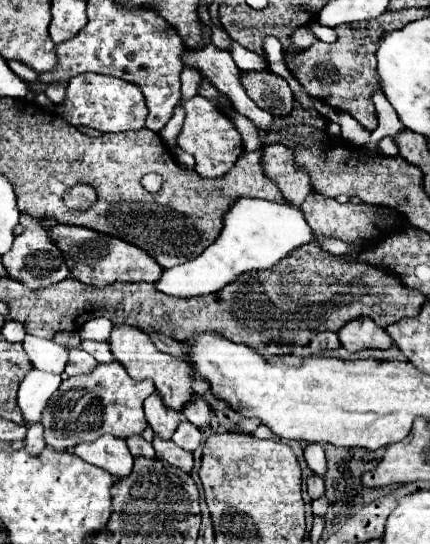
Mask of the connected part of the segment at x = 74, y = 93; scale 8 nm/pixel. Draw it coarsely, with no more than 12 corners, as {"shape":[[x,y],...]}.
{"shape":[[79,74],[59,114],[73,126],[123,132],[145,126],[141,90]]}

